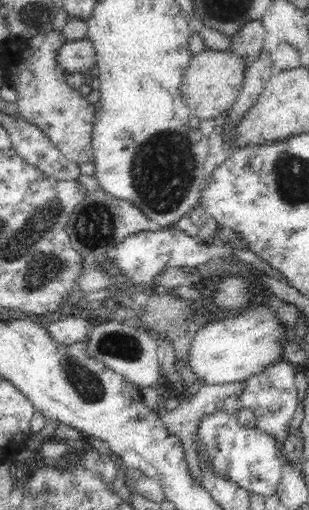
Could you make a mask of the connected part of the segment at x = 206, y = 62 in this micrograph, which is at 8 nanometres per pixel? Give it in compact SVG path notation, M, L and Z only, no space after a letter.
M207 49L192 56L180 83L182 100L190 109L192 117L199 117L201 120L217 118L223 111L233 107L244 84L244 75L248 67L245 62L244 57L239 57L230 50Z

